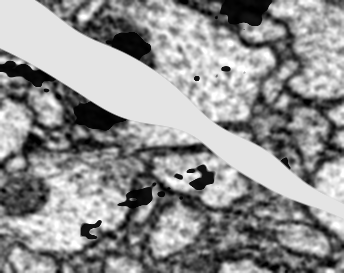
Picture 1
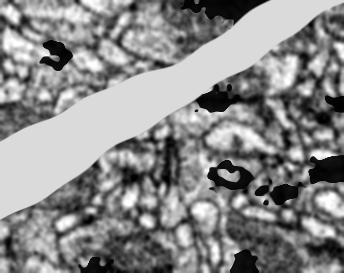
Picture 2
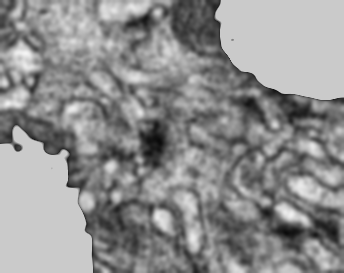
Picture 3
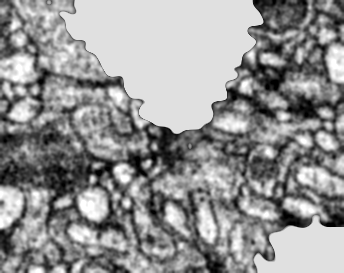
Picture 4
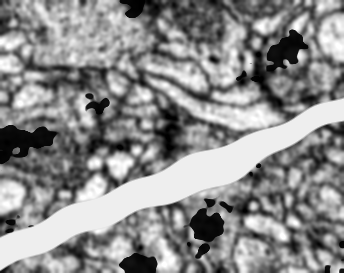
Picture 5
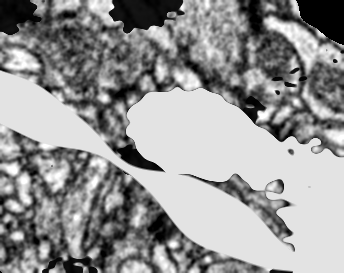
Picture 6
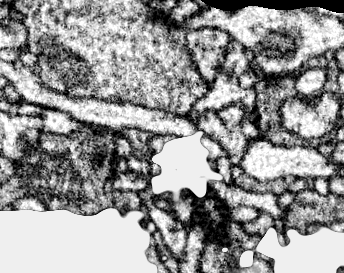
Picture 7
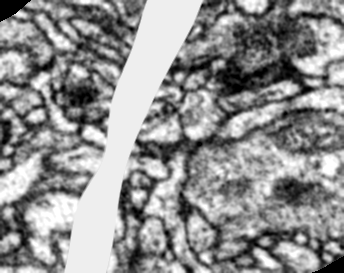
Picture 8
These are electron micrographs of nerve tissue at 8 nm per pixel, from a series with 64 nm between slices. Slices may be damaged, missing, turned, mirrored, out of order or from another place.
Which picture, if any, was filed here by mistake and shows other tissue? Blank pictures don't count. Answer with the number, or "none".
1

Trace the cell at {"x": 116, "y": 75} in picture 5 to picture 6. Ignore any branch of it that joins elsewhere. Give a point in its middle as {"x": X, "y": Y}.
{"x": 161, "y": 73}

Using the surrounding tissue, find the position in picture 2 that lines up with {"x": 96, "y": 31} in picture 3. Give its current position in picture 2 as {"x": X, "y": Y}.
{"x": 85, "y": 18}

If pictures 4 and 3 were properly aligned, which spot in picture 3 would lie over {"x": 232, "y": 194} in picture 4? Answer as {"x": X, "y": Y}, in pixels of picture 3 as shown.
{"x": 221, "y": 199}

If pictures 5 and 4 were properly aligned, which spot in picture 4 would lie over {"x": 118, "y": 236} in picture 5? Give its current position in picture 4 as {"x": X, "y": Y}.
{"x": 112, "y": 221}

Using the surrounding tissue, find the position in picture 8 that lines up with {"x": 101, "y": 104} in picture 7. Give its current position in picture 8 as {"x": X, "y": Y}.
{"x": 268, "y": 123}

